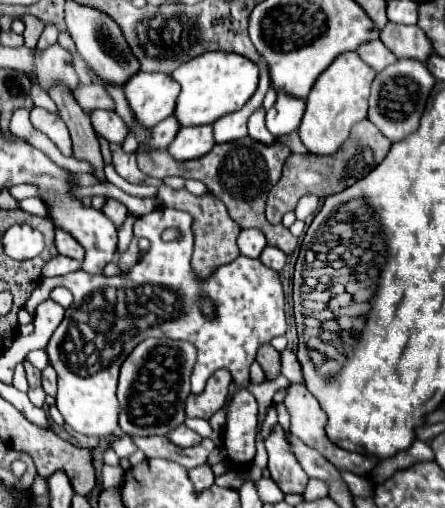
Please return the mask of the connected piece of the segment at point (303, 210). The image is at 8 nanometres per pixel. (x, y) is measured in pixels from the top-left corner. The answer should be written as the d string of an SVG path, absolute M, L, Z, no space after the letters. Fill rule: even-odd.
M303 196L295 208L297 220L305 220L307 216L315 214L319 208L319 196Z

